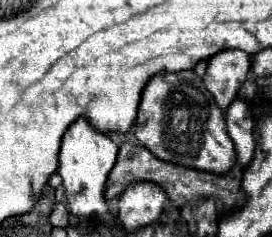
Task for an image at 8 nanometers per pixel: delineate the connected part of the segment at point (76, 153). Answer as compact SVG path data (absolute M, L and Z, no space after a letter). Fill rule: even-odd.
M75 120L63 136L59 150L59 174L63 178L65 194L73 200L68 202L69 210L75 216L97 217L101 220L111 220L107 212L107 202L103 196L107 176L117 158L117 144L109 140L109 136L95 132L87 120Z

